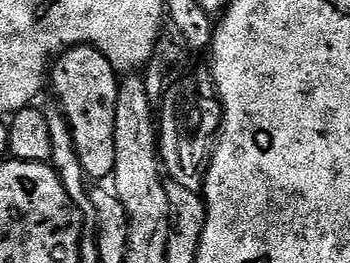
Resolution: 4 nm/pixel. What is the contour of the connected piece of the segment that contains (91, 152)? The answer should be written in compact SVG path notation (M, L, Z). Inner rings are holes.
M94 46L68 47L52 63L51 90L57 97L56 105L65 114L74 138L82 172L90 179L108 179L115 168L115 112L119 75L113 65Z

